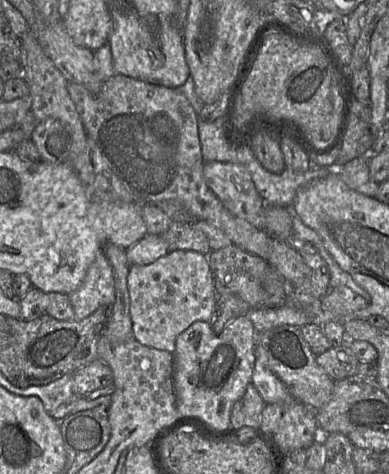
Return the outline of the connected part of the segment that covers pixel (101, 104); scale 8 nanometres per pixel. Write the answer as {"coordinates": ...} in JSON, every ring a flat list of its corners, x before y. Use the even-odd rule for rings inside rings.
{"coordinates":[[118,73,103,81,101,90,97,94,73,82,68,82,67,89,80,114,88,137,93,139,100,148,108,165,136,202,157,204,174,201,181,204,193,219,212,224,222,230,233,244,263,258,283,275,288,284,311,276,310,267,295,247,232,215,209,188,203,175,204,160,198,132,198,115,183,93,175,88,151,84]]}

